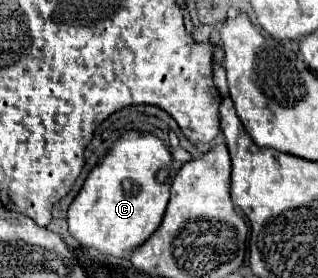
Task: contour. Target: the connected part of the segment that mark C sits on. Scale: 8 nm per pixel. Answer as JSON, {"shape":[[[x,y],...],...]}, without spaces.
{"shape":[[[138,130],[124,132],[114,142],[112,150],[104,156],[102,162],[88,174],[84,186],[72,200],[68,208],[70,234],[86,248],[96,248],[98,252],[108,252],[112,256],[122,258],[124,252],[132,252],[160,226],[168,204],[168,188],[172,180],[174,180],[174,170],[172,170],[172,154],[168,146],[150,132],[138,132]]]}

